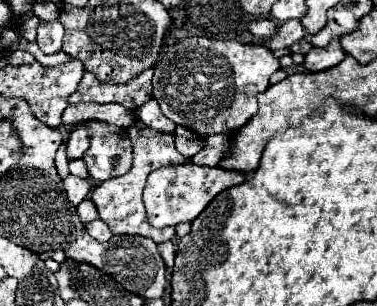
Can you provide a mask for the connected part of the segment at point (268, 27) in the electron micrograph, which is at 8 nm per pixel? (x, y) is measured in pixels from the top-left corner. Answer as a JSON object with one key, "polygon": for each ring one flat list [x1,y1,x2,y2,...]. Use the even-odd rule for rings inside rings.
{"polygon":[[258,19,248,25,248,31,258,39,268,39,276,33,276,23,272,19]]}

